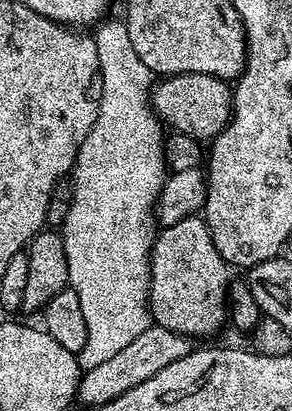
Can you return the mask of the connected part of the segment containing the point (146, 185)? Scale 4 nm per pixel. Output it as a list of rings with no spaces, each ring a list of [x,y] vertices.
[[[107,17],[105,20],[97,23],[93,27],[92,37],[96,44],[96,52],[100,56],[100,68],[102,69],[102,95],[100,96],[100,108],[96,116],[96,124],[92,124],[92,132],[81,144],[78,145],[78,155],[74,161],[72,179],[74,184],[69,187],[71,194],[71,206],[68,208],[67,218],[60,227],[60,233],[64,240],[64,256],[68,256],[68,276],[70,277],[69,289],[76,292],[80,300],[80,308],[84,311],[84,324],[87,325],[88,332],[92,335],[92,340],[84,344],[84,348],[76,355],[79,366],[83,371],[96,368],[96,364],[104,364],[111,356],[116,356],[116,352],[121,352],[127,344],[132,344],[140,332],[144,332],[152,325],[150,317],[150,249],[154,247],[156,237],[156,203],[158,193],[162,190],[162,185],[168,177],[168,167],[164,152],[164,131],[163,123],[154,112],[153,106],[150,105],[150,99],[144,93],[138,94],[142,82],[147,88],[153,87],[156,82],[156,75],[150,71],[148,64],[136,56],[136,48],[132,48],[132,40],[128,40],[128,28],[121,17]]]

